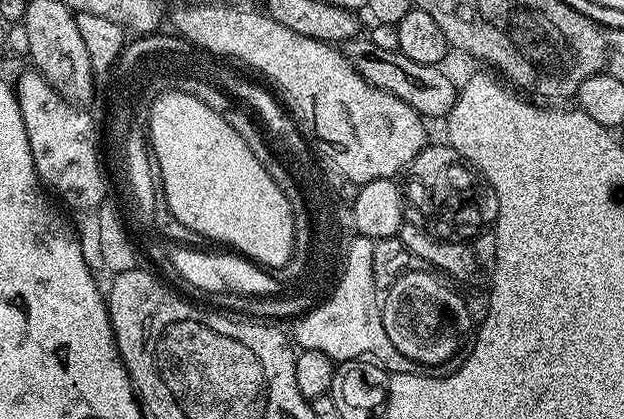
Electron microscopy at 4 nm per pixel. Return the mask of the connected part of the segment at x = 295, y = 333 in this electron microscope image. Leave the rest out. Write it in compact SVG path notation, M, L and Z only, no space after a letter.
M354 238L347 248L345 264L332 293L320 303L322 306L315 307L313 311L310 309L296 319L297 327L291 330L292 341L301 350L323 352L337 364L360 358L377 363L388 375L418 373L417 362L407 360L407 356L391 344L387 328L383 328L379 292L375 288L375 276L371 276L371 255L375 252L373 244L372 238Z

